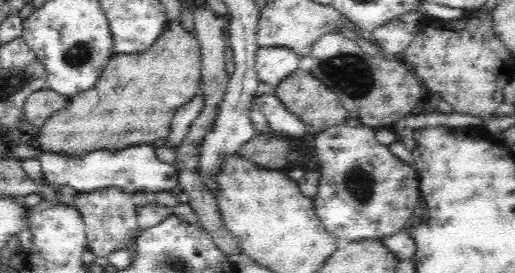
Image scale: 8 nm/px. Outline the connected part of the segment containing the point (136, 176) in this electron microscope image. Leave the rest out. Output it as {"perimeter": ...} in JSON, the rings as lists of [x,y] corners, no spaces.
{"perimeter":[[[153,143],[129,144],[123,150],[95,150],[85,156],[69,156],[60,152],[42,151],[38,157],[41,162],[48,190],[54,185],[69,184],[76,192],[99,190],[100,188],[120,188],[126,193],[171,191],[178,184],[178,170],[175,163],[159,159]]]}

